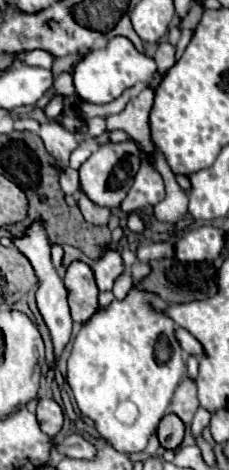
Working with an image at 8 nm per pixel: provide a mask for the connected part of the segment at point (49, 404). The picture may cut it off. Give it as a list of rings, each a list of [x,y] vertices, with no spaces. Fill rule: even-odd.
[[[40,398],[38,402],[38,410],[36,410],[36,418],[40,422],[40,428],[48,434],[48,436],[56,436],[62,428],[62,422],[64,422],[64,414],[62,414],[62,408],[56,400],[52,398]]]

